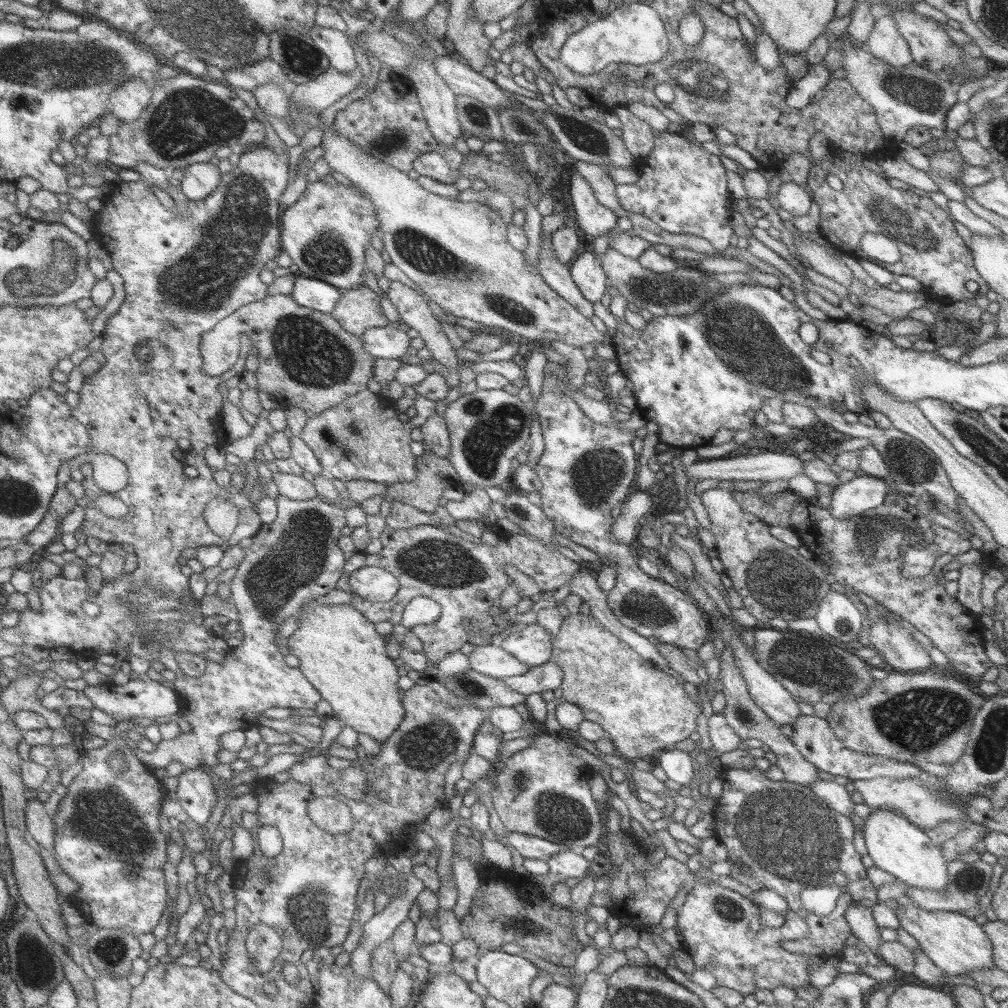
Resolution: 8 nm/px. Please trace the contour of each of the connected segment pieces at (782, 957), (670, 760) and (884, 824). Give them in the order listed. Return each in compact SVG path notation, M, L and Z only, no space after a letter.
M697 880L697 883L688 889L686 901L678 910L677 929L681 934L682 948L692 957L695 968L704 968L711 972L715 976L718 986L736 990L743 997L754 994L756 990L772 991L778 986L796 990L800 986L809 984L809 974L806 969L807 957L787 951L782 943L802 937L807 932L807 925L798 914L790 910L787 912L790 914L779 927L767 927L760 924L760 914L758 914L760 910L751 900L719 884L713 884L707 880Z
M670 749L661 752L655 757L654 763L664 770L671 786L685 786L694 777L692 758L689 753L683 750Z
M872 809L870 817L864 819L863 831L868 855L874 866L892 874L903 885L928 890L944 890L953 880L951 865L942 856L941 848L932 842L927 833L908 822L904 816L898 816L888 809Z

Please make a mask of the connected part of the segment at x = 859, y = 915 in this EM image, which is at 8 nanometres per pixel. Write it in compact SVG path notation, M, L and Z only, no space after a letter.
M850 902L844 918L848 921L852 934L859 938L866 948L874 952L883 943L871 908L862 906L858 902Z

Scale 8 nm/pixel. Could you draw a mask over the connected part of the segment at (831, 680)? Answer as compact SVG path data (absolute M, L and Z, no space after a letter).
M772 628L754 629L754 637L752 656L796 700L812 704L823 702L832 706L838 701L856 699L874 685L874 678L870 676L872 667L866 661L855 656L854 651L825 637L802 636L790 630L778 631Z

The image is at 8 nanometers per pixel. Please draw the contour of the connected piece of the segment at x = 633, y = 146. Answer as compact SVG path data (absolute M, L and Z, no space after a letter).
M617 107L614 111L622 122L621 138L630 155L636 160L648 157L655 138L651 126L628 111L627 107Z

